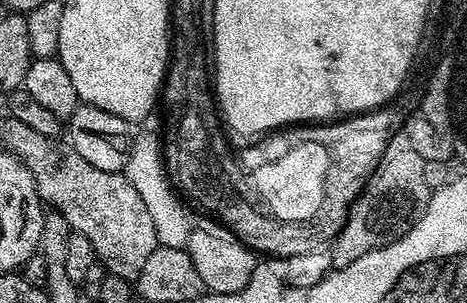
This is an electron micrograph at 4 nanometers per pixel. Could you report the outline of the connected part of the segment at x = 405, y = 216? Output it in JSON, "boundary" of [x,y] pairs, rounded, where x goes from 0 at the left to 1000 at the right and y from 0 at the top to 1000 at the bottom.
{"boundary":[[[865,432],[844,436],[803,564],[749,680],[739,746],[711,799],[713,888],[743,881],[797,822],[814,822],[852,776],[869,769],[901,719],[906,696],[914,696],[923,647],[923,607],[910,558],[914,538],[906,512],[889,498],[876,449]]]}

